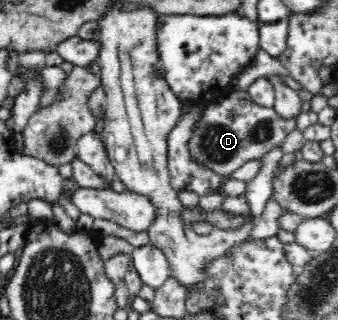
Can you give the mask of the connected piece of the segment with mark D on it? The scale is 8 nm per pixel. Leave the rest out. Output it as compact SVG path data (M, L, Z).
M234 91L208 103L189 139L192 157L204 167L228 177L242 164L261 159L276 145L286 141L288 133L296 127L296 118L284 119L274 108L258 105L249 92Z

